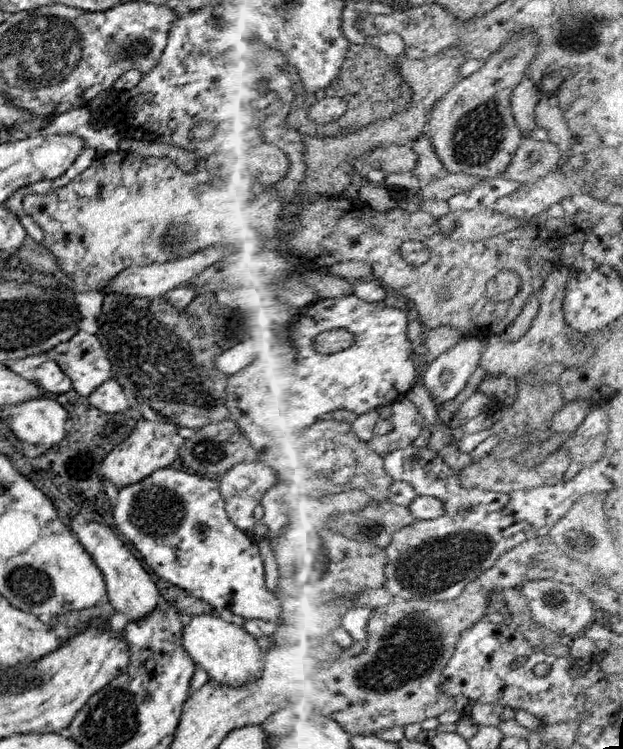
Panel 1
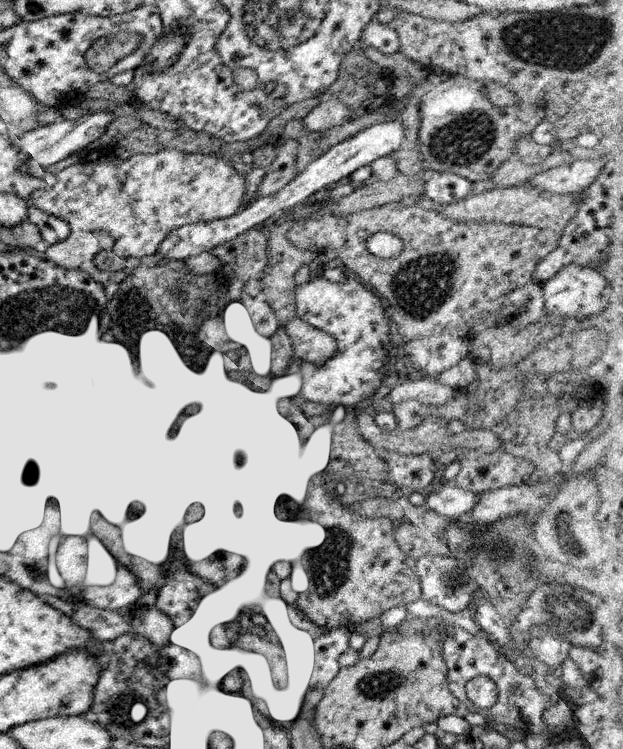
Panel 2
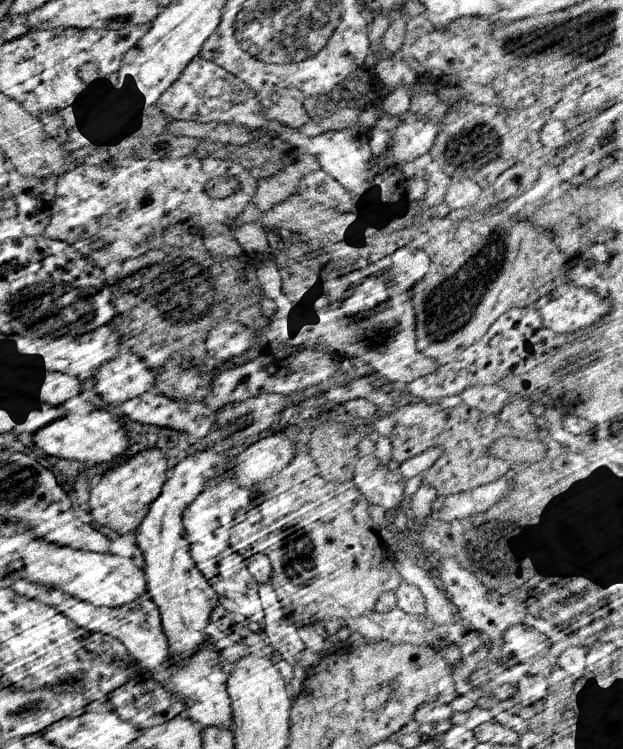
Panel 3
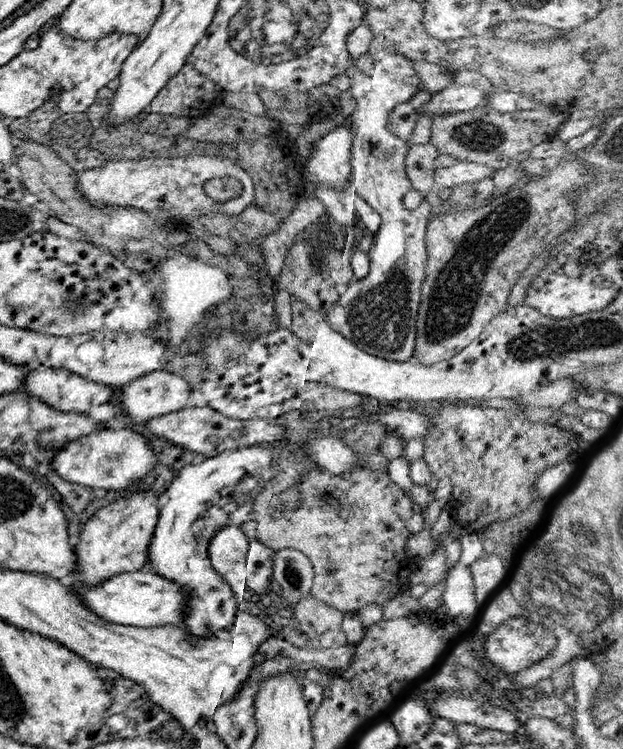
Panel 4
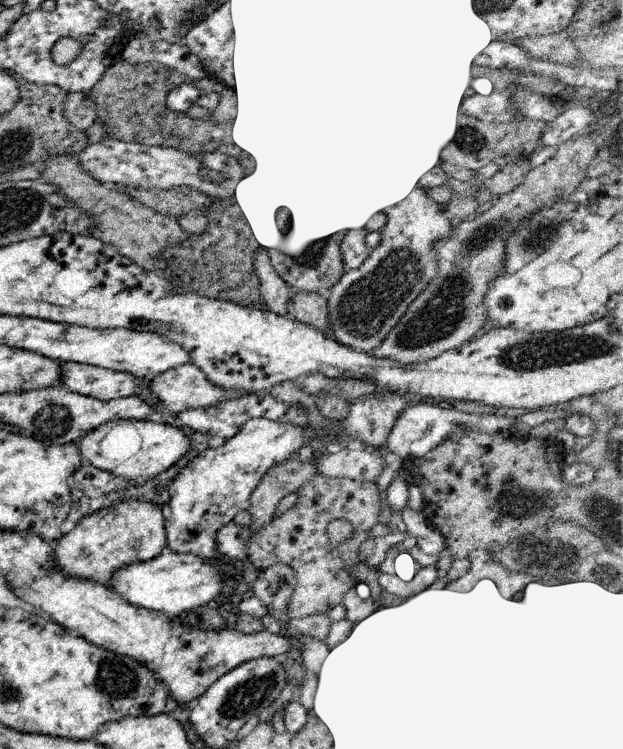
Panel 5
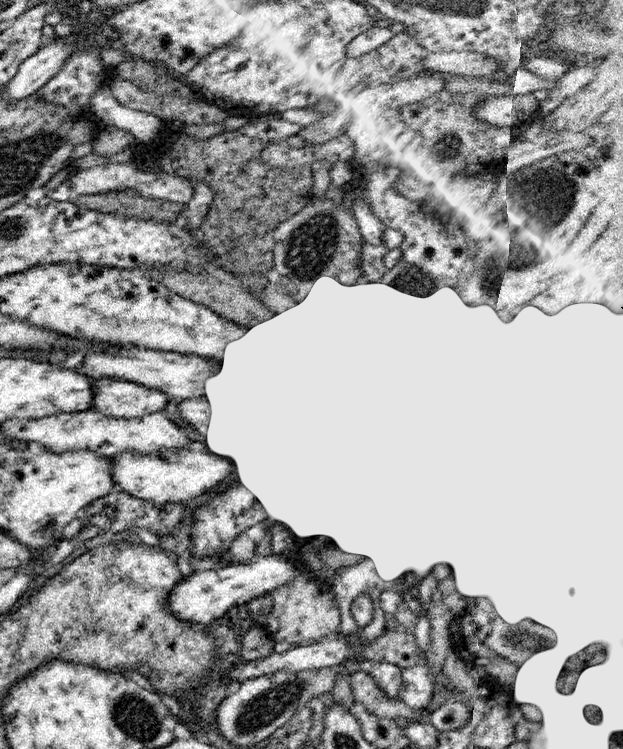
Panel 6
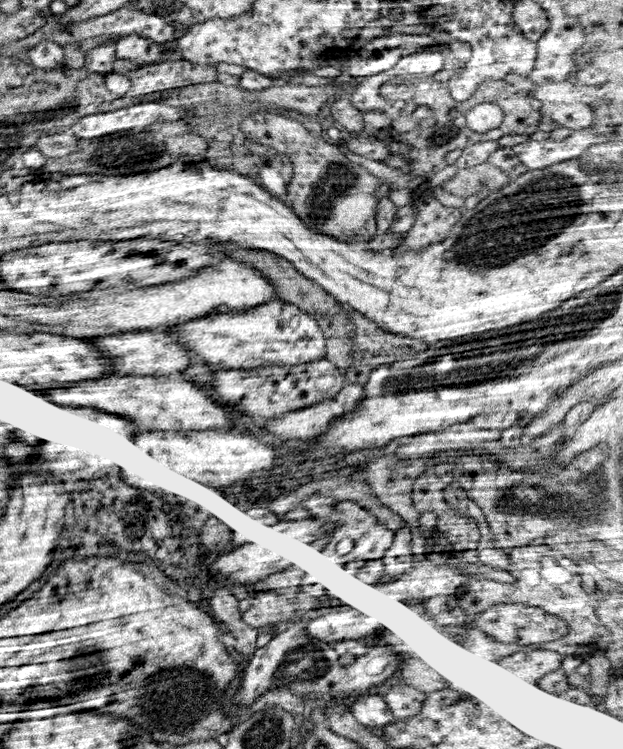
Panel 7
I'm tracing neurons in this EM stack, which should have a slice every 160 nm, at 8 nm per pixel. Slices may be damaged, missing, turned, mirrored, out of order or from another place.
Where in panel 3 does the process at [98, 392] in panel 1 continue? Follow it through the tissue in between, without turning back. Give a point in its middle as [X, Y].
[152, 408]

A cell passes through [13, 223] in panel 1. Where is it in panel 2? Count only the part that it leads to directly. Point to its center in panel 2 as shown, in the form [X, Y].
[9, 211]

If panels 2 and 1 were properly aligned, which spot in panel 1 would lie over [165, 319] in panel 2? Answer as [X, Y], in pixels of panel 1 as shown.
[150, 324]

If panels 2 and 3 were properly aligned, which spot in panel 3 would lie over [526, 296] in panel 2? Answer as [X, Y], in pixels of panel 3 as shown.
[532, 317]

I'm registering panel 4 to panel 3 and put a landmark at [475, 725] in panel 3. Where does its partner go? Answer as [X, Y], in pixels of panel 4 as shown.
[467, 708]

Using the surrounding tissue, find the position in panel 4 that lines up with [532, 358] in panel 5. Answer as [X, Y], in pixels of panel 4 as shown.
[536, 349]

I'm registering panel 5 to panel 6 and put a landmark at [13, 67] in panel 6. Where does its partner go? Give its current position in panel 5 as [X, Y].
[5, 46]

